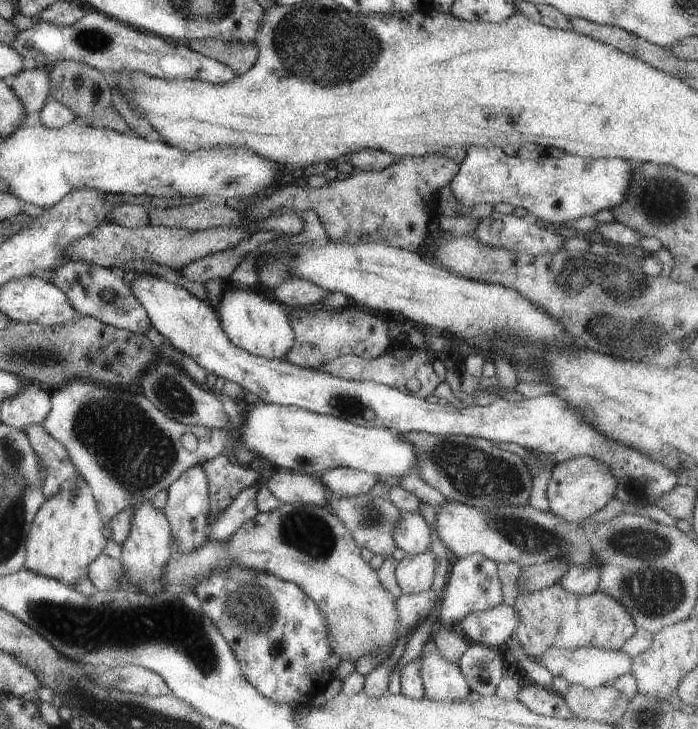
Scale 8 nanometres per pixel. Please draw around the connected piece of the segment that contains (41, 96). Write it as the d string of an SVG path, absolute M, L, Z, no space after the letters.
M46 67L23 69L16 75L13 82L12 90L22 102L26 116L42 110L50 100L50 72L46 70Z

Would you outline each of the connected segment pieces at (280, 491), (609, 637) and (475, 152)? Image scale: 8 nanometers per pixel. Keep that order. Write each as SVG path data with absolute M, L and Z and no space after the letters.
M286 470L276 472L268 481L262 481L284 504L312 504L318 508L329 508L327 488L307 473Z
M555 583L536 592L522 590L513 607L520 614L520 624L514 636L531 659L542 656L548 648L576 650L594 647L620 650L637 631L630 612L618 600L600 590L594 594L578 596L574 592L566 592L566 588Z
M470 146L458 174L449 184L457 202L466 208L506 202L532 212L544 225L564 225L618 206L626 198L632 174L634 168L630 162L620 158L584 158L570 153L556 158L545 153L534 162L506 155L501 148Z

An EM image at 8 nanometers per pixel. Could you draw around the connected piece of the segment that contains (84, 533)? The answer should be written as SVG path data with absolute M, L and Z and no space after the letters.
M78 474L60 490L47 498L36 512L26 541L24 568L66 585L75 585L88 578L88 567L102 555L107 538L102 532L102 516L91 486Z

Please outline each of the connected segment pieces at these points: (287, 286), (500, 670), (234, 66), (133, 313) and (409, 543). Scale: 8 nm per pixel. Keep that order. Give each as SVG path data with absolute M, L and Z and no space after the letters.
M300 279L282 282L274 290L268 291L266 289L265 292L278 303L291 309L306 308L312 304L321 303L322 298L326 298L330 294L330 290L324 290L318 284Z
M471 644L460 656L458 666L466 677L470 690L476 690L482 697L495 694L498 684L504 676L504 657L493 647L485 644Z
M204 38L204 40L190 40L189 47L209 59L226 64L237 75L248 72L259 58L258 46L255 42Z
M66 261L58 268L50 270L45 277L64 291L64 294L82 315L92 316L101 320L104 324L115 326L118 329L128 330L134 334L145 335L150 328L146 309L136 300L128 286L122 278L121 273L113 269L90 264L84 261Z
M402 512L398 526L394 528L394 544L406 555L416 555L431 548L432 530L422 515L417 512Z

